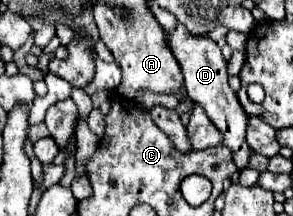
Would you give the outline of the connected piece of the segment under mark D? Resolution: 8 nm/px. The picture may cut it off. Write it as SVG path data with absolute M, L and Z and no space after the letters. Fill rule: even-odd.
M176 22L174 30L166 34L166 44L172 50L174 58L180 64L180 70L184 74L184 86L188 98L198 102L208 118L214 122L214 126L224 134L224 146L228 146L234 152L234 162L242 170L248 166L250 158L250 148L246 144L246 124L248 116L244 108L240 106L236 92L228 86L228 74L226 74L226 60L218 48L216 42L212 42L208 36L194 36L186 32L186 26Z

